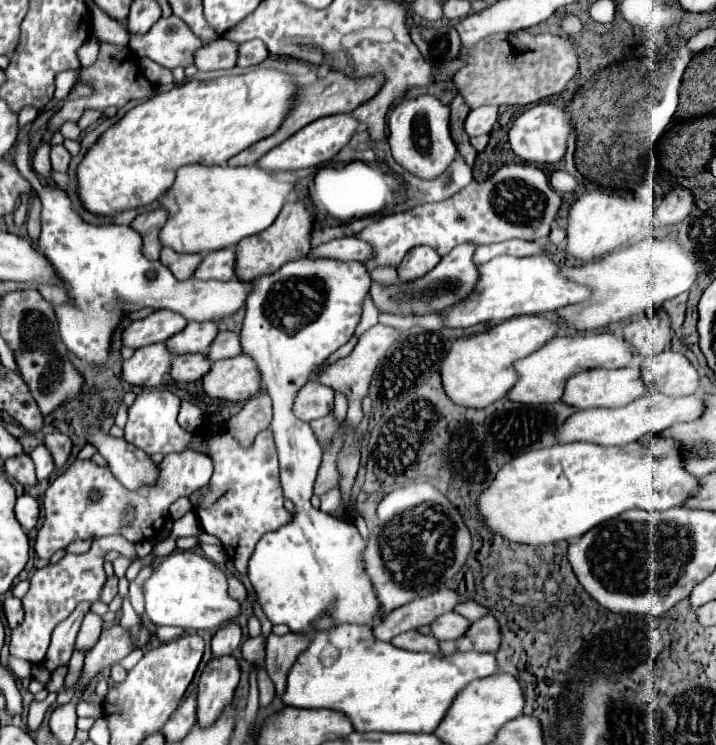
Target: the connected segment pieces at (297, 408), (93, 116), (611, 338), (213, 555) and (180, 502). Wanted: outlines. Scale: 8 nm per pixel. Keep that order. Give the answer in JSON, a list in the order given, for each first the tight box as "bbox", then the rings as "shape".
[{"bbox":[294,381,334,423],"shape":[[[308,381],[296,395],[294,401],[294,415],[306,423],[330,415],[334,409],[334,391]]]},{"bbox":[78,109,102,129],"shape":[[[86,109],[84,113],[82,113],[82,117],[78,119],[78,125],[80,125],[80,129],[86,129],[86,127],[90,127],[98,117],[100,117],[102,113],[100,113],[100,109]]]},{"bbox":[506,333,632,405],"shape":[[[584,333],[584,335],[570,335],[570,337],[554,337],[536,353],[520,359],[514,363],[518,373],[518,381],[508,391],[506,399],[516,401],[522,405],[542,405],[542,403],[556,403],[562,397],[564,385],[568,377],[586,369],[618,369],[626,367],[632,361],[632,353],[624,339],[614,333]]]},{"bbox":[202,545,228,564],"shape":[[[202,545],[204,555],[215,564],[225,564],[228,561],[228,555],[217,545]]]},{"bbox":[172,497,192,519],"shape":[[[180,497],[180,499],[176,499],[174,503],[172,503],[172,519],[180,519],[182,515],[186,515],[190,509],[192,509],[192,505],[190,505],[190,501],[188,501],[188,497]]]}]

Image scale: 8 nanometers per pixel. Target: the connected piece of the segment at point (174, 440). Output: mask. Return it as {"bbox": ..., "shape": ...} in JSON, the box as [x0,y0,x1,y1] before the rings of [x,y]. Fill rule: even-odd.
{"bbox":[124,391,192,455],"shape":[[[142,391],[134,405],[128,409],[128,421],[124,427],[124,439],[136,447],[140,447],[142,451],[152,455],[160,453],[168,455],[170,453],[180,453],[184,449],[188,449],[188,443],[192,439],[192,433],[184,431],[176,417],[178,417],[178,409],[180,409],[180,399],[178,395],[170,393],[170,391]]]}

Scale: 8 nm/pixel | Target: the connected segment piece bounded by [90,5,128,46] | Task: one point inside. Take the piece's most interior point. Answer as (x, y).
(106, 29)

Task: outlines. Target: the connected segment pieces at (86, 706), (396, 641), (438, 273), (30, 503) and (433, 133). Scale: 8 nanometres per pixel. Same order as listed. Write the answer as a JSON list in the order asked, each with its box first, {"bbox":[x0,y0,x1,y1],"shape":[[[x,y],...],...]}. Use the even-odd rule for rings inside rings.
[{"bbox":[78,701,102,717],"shape":[[[80,701],[78,703],[78,717],[102,717],[102,707],[100,705],[94,705],[94,703],[88,703],[88,701]]]},{"bbox":[392,631,440,653],"shape":[[[406,631],[392,639],[392,645],[406,649],[406,651],[426,651],[426,653],[440,653],[440,645],[434,635],[422,635],[418,631]]]},{"bbox":[370,245,478,315],"shape":[[[458,245],[448,255],[444,255],[430,273],[426,273],[424,277],[420,277],[412,283],[402,283],[400,287],[382,287],[378,283],[372,283],[370,295],[376,303],[376,307],[386,313],[404,313],[404,315],[436,313],[436,311],[444,311],[444,309],[452,307],[454,303],[468,297],[468,293],[472,293],[472,289],[478,281],[478,269],[472,263],[474,249],[476,249],[476,245]]]},{"bbox":[16,493,40,531],"shape":[[[28,493],[22,495],[22,497],[18,497],[18,501],[16,501],[16,519],[18,519],[18,523],[26,531],[30,531],[30,529],[36,527],[38,517],[40,517],[38,501],[32,495],[28,495]]]},{"bbox":[388,95,456,181],"shape":[[[420,95],[418,99],[412,101],[404,97],[400,103],[396,103],[388,119],[390,149],[394,161],[408,173],[426,181],[436,179],[440,173],[444,173],[456,157],[456,145],[450,137],[448,119],[450,119],[450,109],[444,107],[432,95]]]}]

